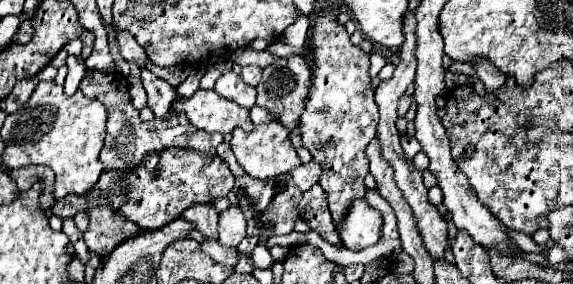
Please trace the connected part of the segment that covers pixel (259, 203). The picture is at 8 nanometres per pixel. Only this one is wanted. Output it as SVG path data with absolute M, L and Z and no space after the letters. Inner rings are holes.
M222 142L218 148L216 148L218 156L228 164L228 168L232 170L234 178L236 178L236 184L234 184L234 192L240 200L240 208L246 216L246 222L248 222L248 236L282 236L282 234L290 234L292 228L294 228L294 222L298 220L298 202L302 198L302 192L294 186L290 174L282 174L278 178L268 178L268 180L256 180L256 178L250 178L242 166L238 164L238 160L234 158L232 150L230 150L230 144L228 142Z

